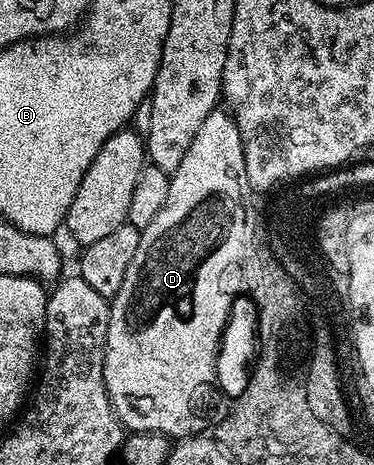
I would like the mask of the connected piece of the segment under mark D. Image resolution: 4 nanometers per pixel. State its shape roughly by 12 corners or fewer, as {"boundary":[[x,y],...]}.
{"boundary":[[207,113],[109,304],[122,428],[216,428],[259,237]]}

